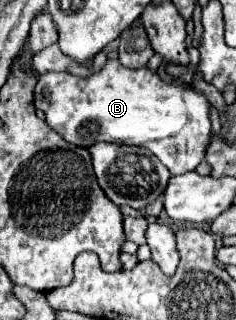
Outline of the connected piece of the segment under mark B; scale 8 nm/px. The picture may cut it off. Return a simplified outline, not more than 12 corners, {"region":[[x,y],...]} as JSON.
{"region":[[47,72],[35,108],[81,148],[149,148],[195,172],[209,100],[157,72]]}

